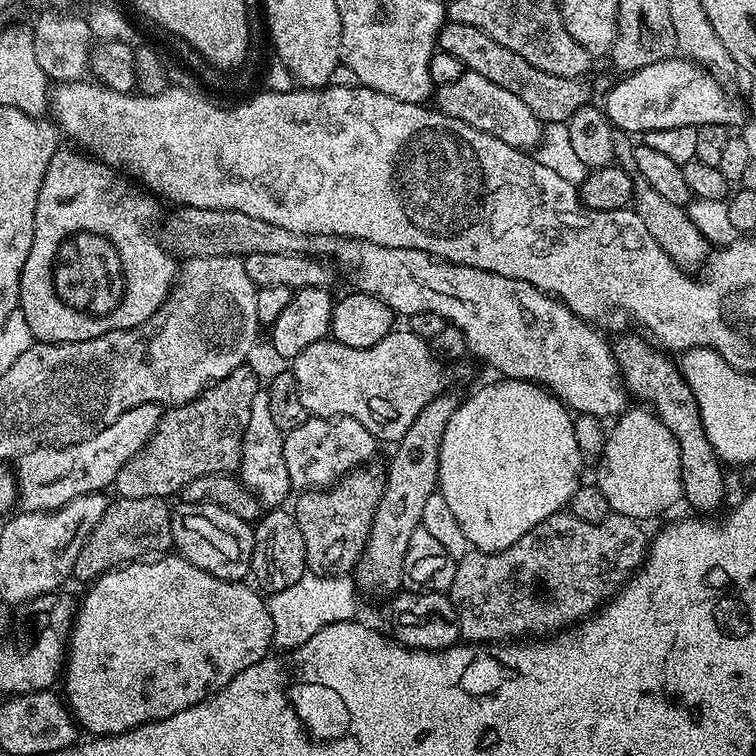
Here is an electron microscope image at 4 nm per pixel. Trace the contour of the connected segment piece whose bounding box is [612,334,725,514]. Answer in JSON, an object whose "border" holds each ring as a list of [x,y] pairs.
{"border":[[[620,334],[615,337],[612,354],[616,359],[620,377],[624,379],[629,397],[641,405],[651,406],[656,417],[665,424],[677,440],[681,450],[683,499],[692,507],[689,509],[696,514],[715,513],[712,511],[724,500],[723,470],[725,469],[718,463],[714,446],[710,446],[710,438],[706,434],[700,417],[700,407],[686,378],[680,373],[680,365],[667,351],[661,350],[655,343],[628,335]]]}

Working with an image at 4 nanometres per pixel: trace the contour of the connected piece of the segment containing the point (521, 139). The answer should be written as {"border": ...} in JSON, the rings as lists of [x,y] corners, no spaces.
{"border":[[[465,70],[462,78],[439,85],[434,92],[434,104],[450,118],[458,118],[515,148],[532,150],[540,143],[542,121],[526,107],[526,102],[477,72]]]}

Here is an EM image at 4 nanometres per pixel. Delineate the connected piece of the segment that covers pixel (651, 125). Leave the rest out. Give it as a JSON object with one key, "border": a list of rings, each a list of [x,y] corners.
{"border":[[[669,58],[654,62],[654,66],[642,66],[642,70],[620,78],[602,101],[602,107],[613,129],[629,134],[670,130],[674,126],[695,128],[701,124],[735,126],[742,123],[746,115],[745,105],[731,100],[720,84],[723,83],[707,68],[683,58]]]}

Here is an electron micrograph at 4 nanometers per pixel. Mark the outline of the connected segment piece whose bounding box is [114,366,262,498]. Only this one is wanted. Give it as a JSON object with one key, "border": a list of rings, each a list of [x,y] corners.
{"border":[[[243,366],[221,380],[214,381],[190,402],[169,407],[161,415],[152,437],[126,462],[126,466],[122,466],[122,470],[118,470],[115,495],[120,498],[172,498],[187,484],[194,482],[194,478],[202,478],[202,474],[235,473],[240,467],[246,422],[250,422],[250,405],[254,402],[254,394],[262,391],[256,372],[250,367]]]}

